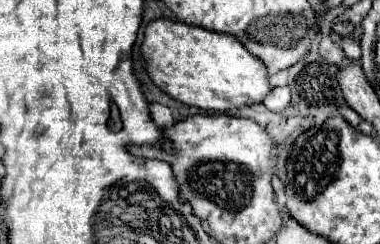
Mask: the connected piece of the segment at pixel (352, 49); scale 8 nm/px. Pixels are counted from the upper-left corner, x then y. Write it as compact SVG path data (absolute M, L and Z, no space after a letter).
M352 25L352 31L342 37L342 51L348 59L360 59L360 45L352 39L352 35L354 35L354 25Z

